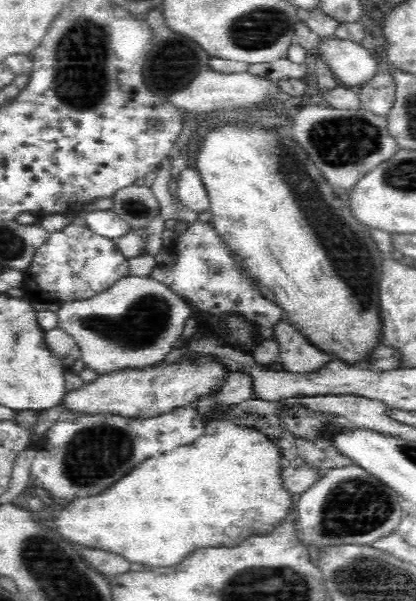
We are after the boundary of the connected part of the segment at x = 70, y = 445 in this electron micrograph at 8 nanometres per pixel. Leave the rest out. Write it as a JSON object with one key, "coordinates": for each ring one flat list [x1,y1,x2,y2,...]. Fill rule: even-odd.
{"coordinates":[[190,405,136,420,114,416,77,419,62,412,45,433,42,449,37,451,31,463,30,486,39,485,64,504,98,497,158,451,198,441,208,433,203,427,202,417]]}

